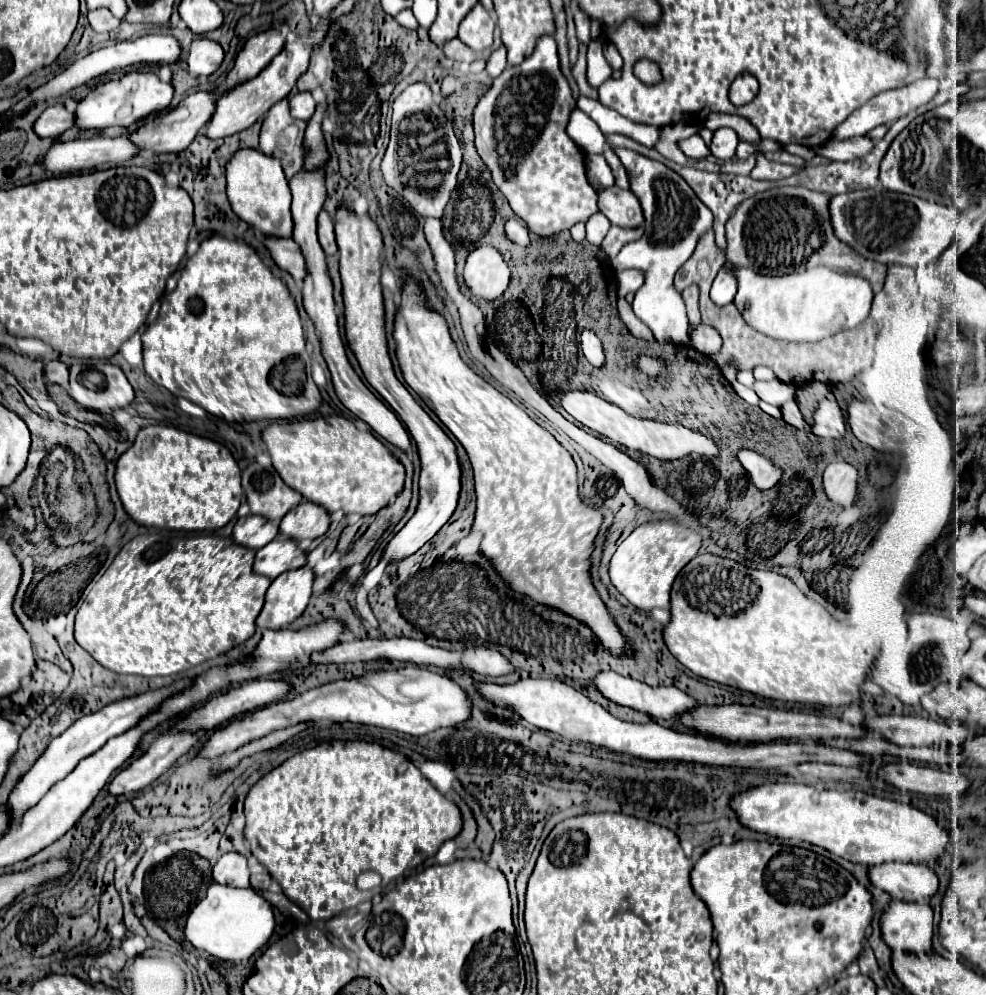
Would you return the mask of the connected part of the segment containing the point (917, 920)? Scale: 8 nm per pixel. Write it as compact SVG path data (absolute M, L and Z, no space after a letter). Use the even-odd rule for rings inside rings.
M892 899L886 911L882 913L880 929L882 939L890 949L916 951L916 953L932 951L932 909L928 903L910 903ZM926 933L930 935L930 939L926 937Z

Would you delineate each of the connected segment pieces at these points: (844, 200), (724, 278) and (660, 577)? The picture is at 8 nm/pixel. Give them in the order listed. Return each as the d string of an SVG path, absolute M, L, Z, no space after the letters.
M882 187L862 189L830 197L828 209L832 213L832 227L840 241L856 249L866 259L880 263L918 265L936 261L954 241L958 213L950 205L938 205L920 197L892 193Z
M722 267L720 273L716 275L714 283L712 283L712 289L710 289L712 301L716 305L728 305L728 303L732 303L734 295L736 295L736 285L738 285L736 275L730 269Z
M674 519L650 521L634 529L610 561L612 585L638 609L670 609L670 589L680 569L692 561L702 545L702 535Z

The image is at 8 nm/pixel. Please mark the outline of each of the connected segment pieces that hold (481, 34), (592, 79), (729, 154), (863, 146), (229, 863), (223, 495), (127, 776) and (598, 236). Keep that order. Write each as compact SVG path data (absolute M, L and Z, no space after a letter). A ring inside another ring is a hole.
M478 3L460 23L458 39L466 43L470 49L474 49L476 53L482 53L492 45L494 27L496 27L494 17Z
M590 41L588 45L588 83L598 89L606 79L610 79L612 75L612 67L606 61L604 53L602 53L602 43L600 41Z
M722 127L714 131L710 150L712 154L718 154L718 159L727 160L734 157L738 145L738 135L736 131Z
M852 137L846 141L830 139L820 149L816 149L816 153L830 161L850 161L850 159L864 157L866 153L870 153L872 145L874 145L874 141L868 137Z
M226 853L218 859L218 863L212 867L214 883L230 885L230 887L250 887L248 879L248 863L246 857L240 853Z
M166 425L140 429L134 445L118 457L114 481L124 511L138 525L172 531L216 531L236 515L242 499L240 469L224 445Z
M166 733L154 739L150 749L136 761L132 761L126 769L122 769L108 785L108 795L120 797L126 793L140 791L156 781L162 773L166 773L176 759L186 755L194 743L204 735L198 733Z
M596 213L586 223L586 239L590 243L594 243L594 245L600 245L602 239L606 237L608 229L610 229L610 221L602 213Z

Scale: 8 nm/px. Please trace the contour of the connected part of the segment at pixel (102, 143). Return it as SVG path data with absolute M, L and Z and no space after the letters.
M92 137L52 145L42 165L50 171L70 173L80 169L92 169L104 163L124 163L138 153L140 147L132 145L128 137Z

